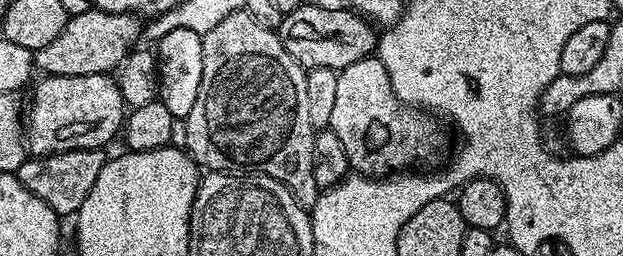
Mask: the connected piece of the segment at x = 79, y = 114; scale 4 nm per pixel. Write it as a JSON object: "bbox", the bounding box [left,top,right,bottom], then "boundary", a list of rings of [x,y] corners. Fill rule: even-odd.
{"bbox":[26,74,126,156],"boundary":[[[111,74],[49,75],[31,88],[32,104],[26,107],[26,147],[33,156],[66,153],[74,149],[107,148],[112,138],[121,134],[126,118],[120,84]]]}

